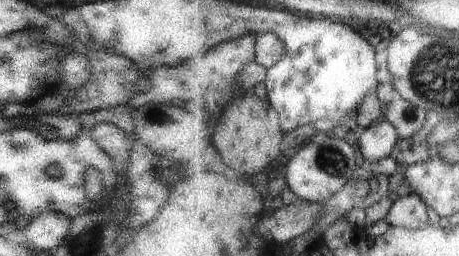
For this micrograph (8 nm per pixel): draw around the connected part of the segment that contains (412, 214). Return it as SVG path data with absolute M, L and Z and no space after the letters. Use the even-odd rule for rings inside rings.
M413 192L397 200L388 214L392 227L422 229L429 227L429 208L424 197Z

